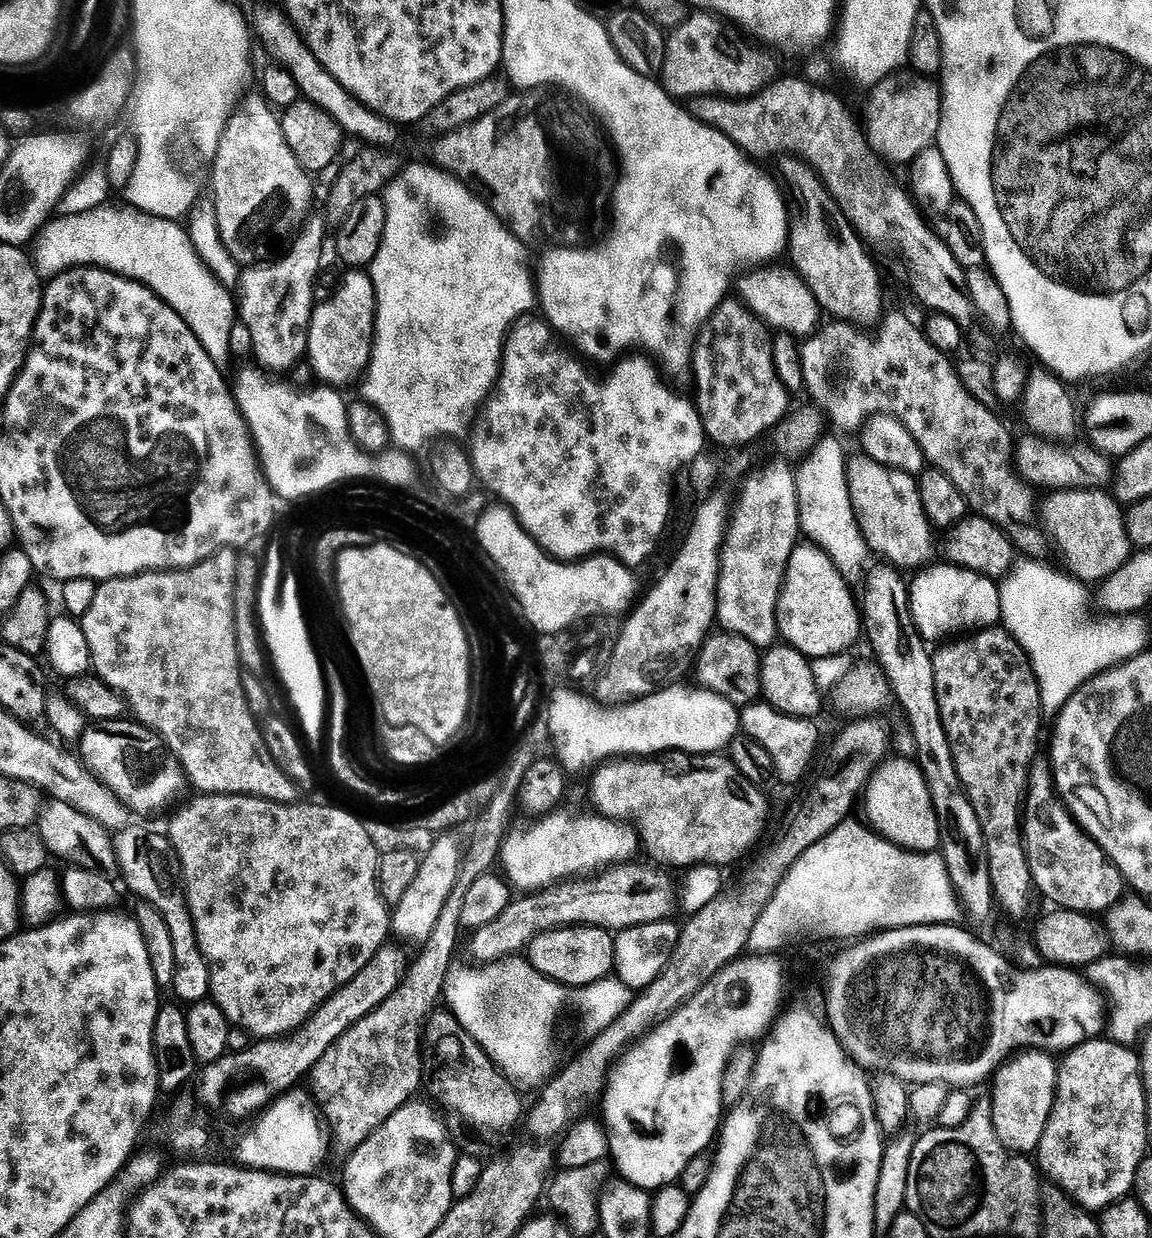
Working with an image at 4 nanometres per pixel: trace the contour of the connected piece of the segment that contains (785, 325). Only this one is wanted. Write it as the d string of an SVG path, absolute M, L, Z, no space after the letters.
M766 266L757 267L760 268L757 272L741 278L739 299L749 311L759 316L769 329L779 330L781 333L791 334L797 338L810 336L821 321L822 309L816 303L814 294L804 284L803 278L788 266L786 268L762 267Z

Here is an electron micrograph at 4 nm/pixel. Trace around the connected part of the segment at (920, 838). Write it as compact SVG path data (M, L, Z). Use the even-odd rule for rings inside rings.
M889 758L877 768L868 782L862 808L864 804L868 811L867 823L899 848L909 852L936 852L940 847L938 814L934 814L934 802L919 765L909 760Z

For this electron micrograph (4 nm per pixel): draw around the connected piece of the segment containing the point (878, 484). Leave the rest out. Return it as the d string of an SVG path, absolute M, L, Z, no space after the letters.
M865 454L858 455L857 460L854 458L848 460L848 489L850 490L850 498L852 499L852 509L856 515L856 521L858 526L864 531L864 540L868 543L869 549L873 553L876 552L880 556L885 556L890 563L896 568L916 568L915 570L923 569L925 566L931 565L933 561L937 559L936 556L936 540L932 535L934 535L934 529L932 523L929 522L926 516L926 510L922 506L922 498L920 497L920 485L918 483L917 477L908 473L900 472L898 469L887 468L885 465L880 465L878 462L871 460L870 457Z

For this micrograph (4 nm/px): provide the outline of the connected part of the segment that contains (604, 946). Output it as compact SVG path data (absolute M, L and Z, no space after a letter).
M561 926L539 932L530 945L530 963L561 986L587 989L594 982L609 979L616 967L616 936L607 928Z

